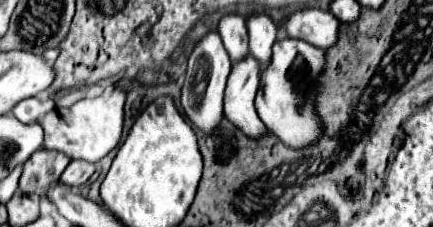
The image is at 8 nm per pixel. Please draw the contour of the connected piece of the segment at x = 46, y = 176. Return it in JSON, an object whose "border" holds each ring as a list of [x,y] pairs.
{"border":[[[35,151],[25,163],[19,179],[19,189],[23,193],[41,193],[51,187],[63,169],[67,167],[69,157],[57,151]]]}

